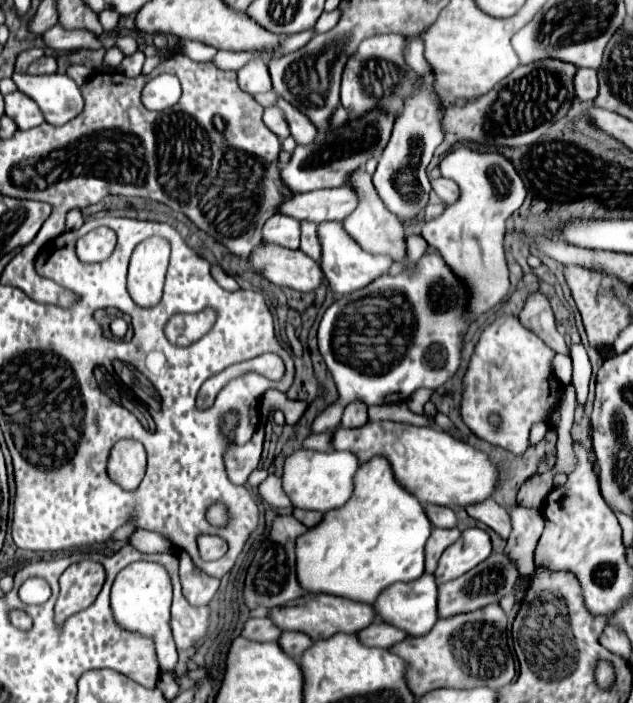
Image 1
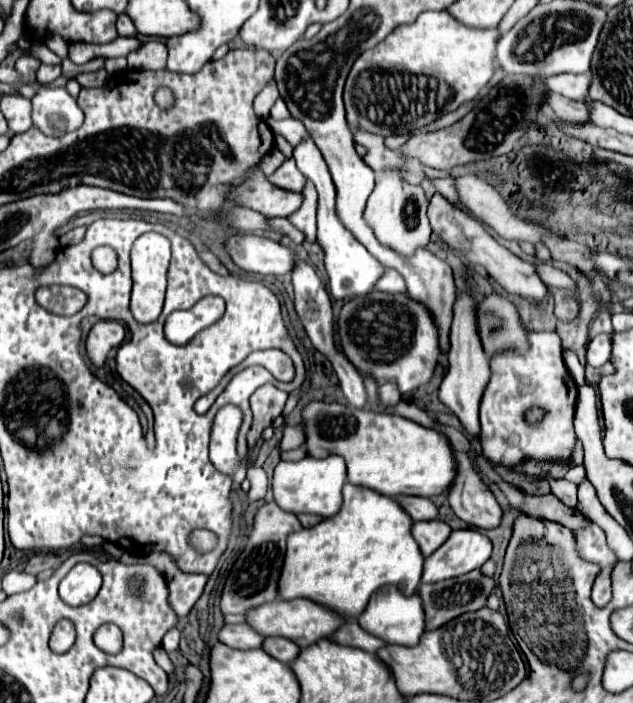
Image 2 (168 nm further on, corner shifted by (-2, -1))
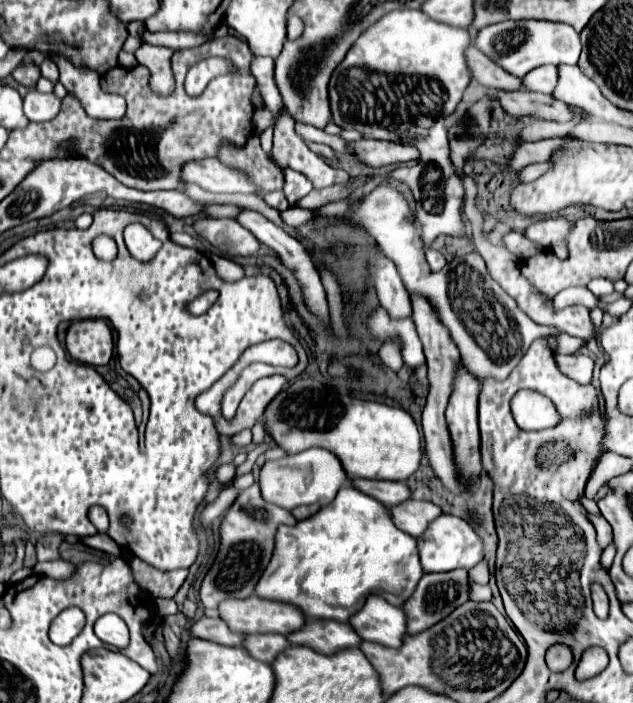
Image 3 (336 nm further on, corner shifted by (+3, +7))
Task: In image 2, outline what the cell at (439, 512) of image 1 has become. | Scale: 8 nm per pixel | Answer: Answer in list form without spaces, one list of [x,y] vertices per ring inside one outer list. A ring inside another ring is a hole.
[[[395,497],[395,499],[413,521],[437,519],[437,507],[431,503],[431,499],[425,497]]]

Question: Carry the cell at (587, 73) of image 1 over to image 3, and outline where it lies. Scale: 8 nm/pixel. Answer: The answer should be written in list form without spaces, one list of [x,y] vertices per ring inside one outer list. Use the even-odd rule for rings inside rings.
[[[542,65],[532,69],[524,79],[524,87],[538,93],[552,93],[558,83],[558,67],[556,65]]]

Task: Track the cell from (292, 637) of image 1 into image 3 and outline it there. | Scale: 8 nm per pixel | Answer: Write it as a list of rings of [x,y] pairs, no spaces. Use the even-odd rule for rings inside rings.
[[[268,633],[268,635],[248,635],[244,639],[244,647],[252,653],[252,657],[256,657],[258,661],[264,663],[272,663],[278,653],[282,653],[284,649],[290,647],[290,641],[284,635],[278,633]]]

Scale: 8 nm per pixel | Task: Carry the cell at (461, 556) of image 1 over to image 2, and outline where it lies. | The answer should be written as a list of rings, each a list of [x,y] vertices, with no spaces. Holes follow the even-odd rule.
[[[455,529],[445,545],[425,559],[423,583],[435,583],[465,575],[491,557],[491,541],[475,529]]]

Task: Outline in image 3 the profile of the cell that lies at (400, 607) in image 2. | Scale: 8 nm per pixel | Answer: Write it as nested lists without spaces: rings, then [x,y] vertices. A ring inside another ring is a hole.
[[[370,595],[364,607],[350,619],[350,625],[364,641],[376,641],[398,649],[406,637],[406,613],[388,603],[382,595]]]

